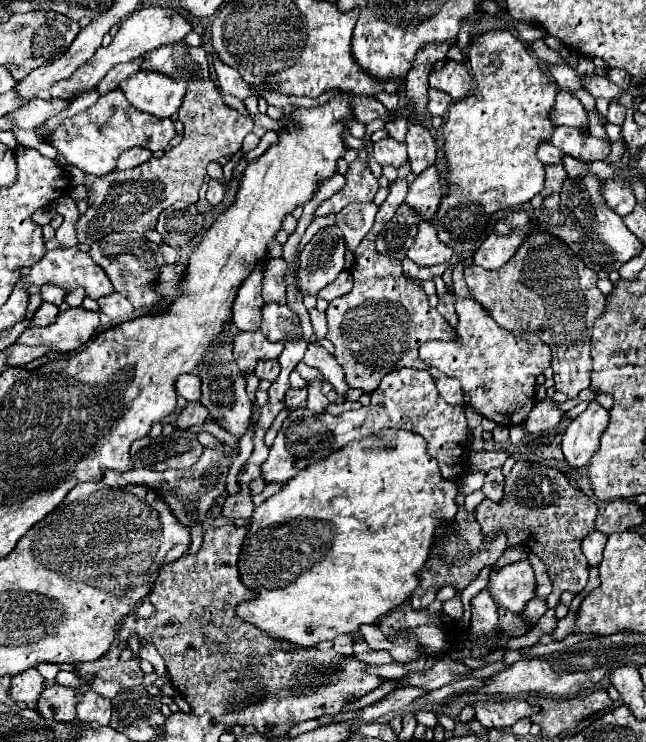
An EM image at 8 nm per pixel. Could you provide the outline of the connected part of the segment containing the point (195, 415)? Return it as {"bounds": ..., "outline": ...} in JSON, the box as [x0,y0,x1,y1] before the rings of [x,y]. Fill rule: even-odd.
{"bounds":[178,402,208,428],"outline":[[[188,402],[186,408],[178,416],[178,428],[190,428],[190,426],[200,426],[208,418],[206,408],[200,402]]]}

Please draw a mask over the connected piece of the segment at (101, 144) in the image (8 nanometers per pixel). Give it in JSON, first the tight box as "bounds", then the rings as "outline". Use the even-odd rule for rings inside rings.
{"bounds":[42,88,176,176],"outline":[[[116,88],[106,96],[102,96],[94,106],[60,122],[52,130],[50,138],[48,132],[42,132],[42,136],[46,142],[50,140],[50,144],[58,150],[58,154],[62,154],[72,166],[80,168],[90,176],[104,176],[116,170],[118,156],[124,150],[132,146],[142,146],[148,150],[164,150],[168,142],[176,136],[176,130],[170,118],[160,120],[154,116],[146,116],[144,112],[138,112],[132,104],[128,104],[124,92]]]}

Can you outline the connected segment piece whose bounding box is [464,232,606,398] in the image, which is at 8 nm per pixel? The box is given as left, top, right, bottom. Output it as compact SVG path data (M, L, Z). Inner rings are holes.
M532 234L524 246L500 268L500 270L482 270L470 266L464 270L464 280L468 284L470 296L484 308L488 314L510 332L536 332L552 350L552 370L556 380L556 390L564 392L570 398L576 398L582 388L590 386L592 358L590 358L590 334L596 318L604 312L606 296L598 290L596 274L582 264L578 256L568 256L568 246L550 234Z

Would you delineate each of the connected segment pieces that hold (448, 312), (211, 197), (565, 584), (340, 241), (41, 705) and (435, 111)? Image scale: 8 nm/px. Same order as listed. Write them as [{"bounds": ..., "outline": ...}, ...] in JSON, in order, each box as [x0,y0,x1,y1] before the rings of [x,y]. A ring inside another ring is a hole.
[{"bounds":[436,290,458,328],"outline":[[[446,290],[442,296],[440,296],[440,302],[436,306],[436,310],[448,320],[448,324],[454,328],[458,324],[458,316],[454,312],[454,292],[452,290]]]},{"bounds":[206,180,224,206],"outline":[[[210,180],[210,182],[208,182],[206,200],[210,202],[210,206],[218,206],[218,204],[224,200],[224,186],[222,186],[218,180]]]},{"bounds":[476,462,596,604],"outline":[[[516,462],[512,472],[506,476],[506,496],[500,504],[484,500],[476,508],[476,518],[486,536],[496,530],[506,530],[508,544],[526,546],[530,552],[538,554],[546,564],[550,580],[554,584],[548,600],[558,604],[562,592],[582,592],[588,584],[588,560],[580,550],[580,542],[586,534],[594,532],[596,504],[578,488],[570,486],[568,478],[554,468],[546,468],[530,462]]]},{"bounds":[298,226,344,294],"outline":[[[338,226],[322,228],[302,250],[298,284],[302,294],[318,294],[344,268],[344,236]]]},{"bounds":[36,686,78,722],"outline":[[[46,686],[36,702],[36,710],[46,720],[54,722],[74,722],[76,720],[78,694],[74,688],[66,686]]]},{"bounds":[430,88,452,116],"outline":[[[430,88],[430,114],[432,116],[446,116],[450,104],[452,104],[450,96],[446,96],[444,92],[438,92],[438,90]]]}]

